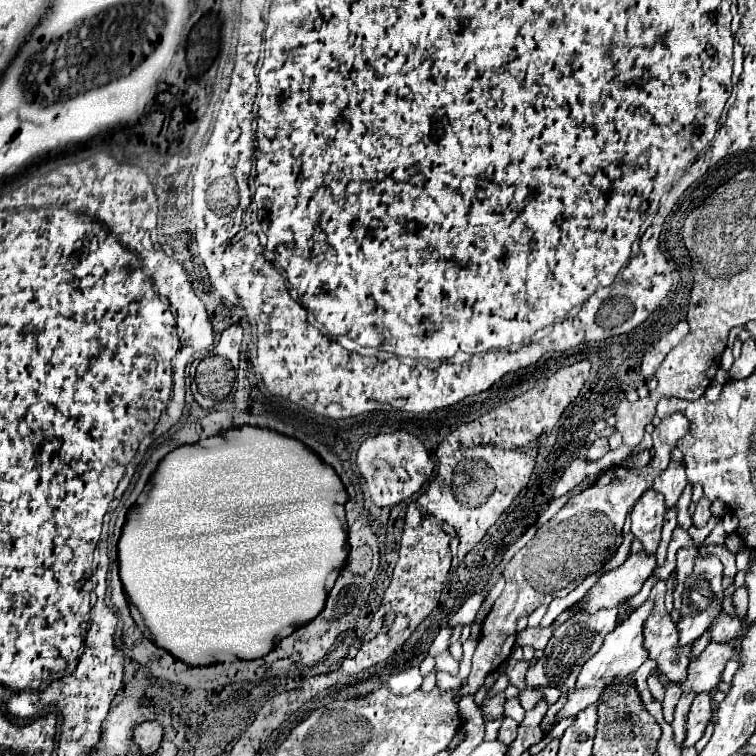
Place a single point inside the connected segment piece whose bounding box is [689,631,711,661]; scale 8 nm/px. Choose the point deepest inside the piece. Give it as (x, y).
(700, 644)

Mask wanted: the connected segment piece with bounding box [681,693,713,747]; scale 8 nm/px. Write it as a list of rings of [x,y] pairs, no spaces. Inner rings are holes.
[[[709,693],[697,695],[697,699],[693,701],[691,711],[687,715],[687,735],[685,735],[685,741],[681,747],[693,747],[701,739],[711,717],[713,717],[713,707],[711,707]]]

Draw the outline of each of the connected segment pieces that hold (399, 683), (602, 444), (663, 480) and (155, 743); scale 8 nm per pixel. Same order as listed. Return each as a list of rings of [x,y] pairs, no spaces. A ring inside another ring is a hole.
[[[417,665],[415,667],[409,667],[409,669],[397,673],[397,675],[393,675],[389,679],[389,687],[397,695],[409,695],[409,693],[417,691],[421,687],[421,683],[423,683],[423,677],[421,677]]]
[[[599,437],[599,439],[595,439],[593,445],[589,447],[589,455],[587,455],[587,459],[597,461],[597,459],[601,459],[607,451],[609,451],[609,443],[607,443],[607,439],[605,439],[605,437]]]
[[[671,461],[669,467],[655,479],[653,483],[653,489],[657,493],[663,493],[665,495],[665,505],[671,509],[679,495],[683,493],[683,489],[687,487],[687,475],[685,475],[685,467],[683,463],[677,463],[677,461]]]
[[[147,721],[135,727],[135,735],[133,735],[135,743],[141,747],[143,755],[153,755],[159,747],[161,747],[161,739],[163,739],[163,727],[157,721]]]

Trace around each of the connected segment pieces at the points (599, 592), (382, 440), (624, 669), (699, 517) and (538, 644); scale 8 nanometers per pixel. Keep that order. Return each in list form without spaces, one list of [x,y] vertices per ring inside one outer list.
[[[645,551],[637,555],[629,555],[627,561],[607,571],[587,593],[585,601],[571,607],[571,613],[595,613],[599,609],[617,607],[623,601],[637,595],[647,581],[647,577],[655,569],[655,555],[647,555]]]
[[[405,431],[385,433],[363,441],[357,453],[357,465],[367,481],[373,503],[379,507],[391,507],[415,495],[431,479],[435,469],[435,463],[431,461],[423,443]]]
[[[645,601],[639,609],[633,611],[633,615],[617,625],[617,629],[611,633],[611,635],[605,635],[605,641],[603,641],[603,647],[599,649],[599,653],[595,653],[581,669],[579,677],[577,677],[577,683],[575,683],[575,689],[569,691],[569,699],[567,699],[567,705],[563,707],[563,711],[557,715],[557,721],[561,721],[563,717],[575,717],[579,711],[587,709],[589,705],[597,703],[605,691],[607,685],[611,685],[613,681],[617,679],[623,679],[631,673],[637,671],[637,667],[647,659],[647,651],[643,649],[643,621],[647,619],[647,615],[651,613],[651,601]]]
[[[701,497],[699,503],[697,503],[697,509],[693,513],[693,525],[695,527],[705,527],[705,523],[711,519],[711,513],[709,513],[709,507],[711,507],[711,501],[707,497]]]
[[[527,627],[525,631],[521,631],[521,633],[517,633],[517,645],[519,647],[525,647],[525,645],[531,645],[533,649],[545,649],[545,645],[547,645],[547,641],[549,641],[549,637],[553,635],[553,627],[535,627],[535,629],[531,629],[531,627]]]

